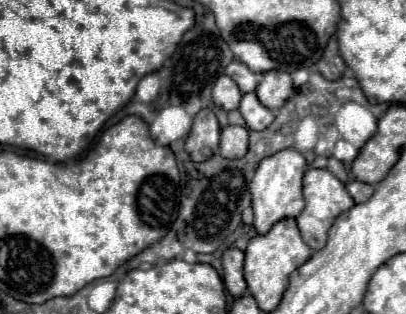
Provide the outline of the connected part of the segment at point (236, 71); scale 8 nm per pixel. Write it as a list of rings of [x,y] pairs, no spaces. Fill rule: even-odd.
[[[233,61],[233,63],[225,69],[225,75],[229,75],[231,79],[235,79],[237,87],[239,87],[243,93],[255,91],[255,87],[259,85],[259,79],[261,79],[261,75],[249,71],[249,67],[243,65],[243,63],[239,63],[239,61]]]

